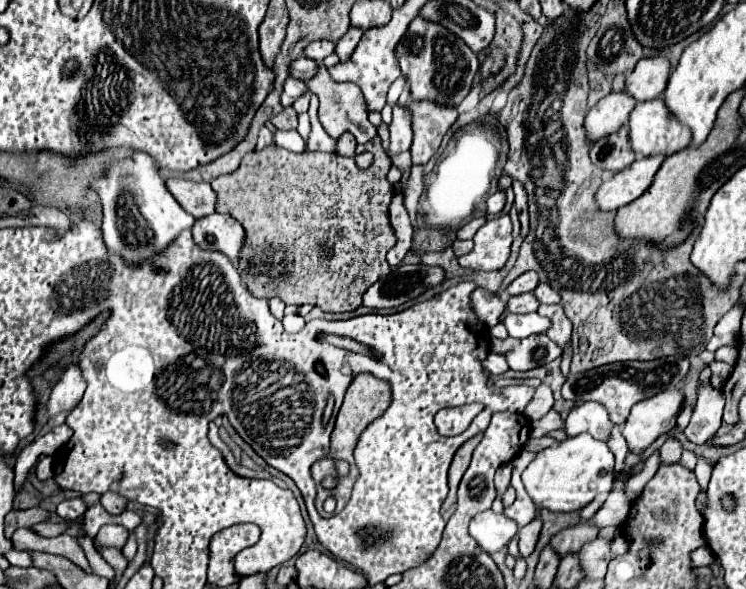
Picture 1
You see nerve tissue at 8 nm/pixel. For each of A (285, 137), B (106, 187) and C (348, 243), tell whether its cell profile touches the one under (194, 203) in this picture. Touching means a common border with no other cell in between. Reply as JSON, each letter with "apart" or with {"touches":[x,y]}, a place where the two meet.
{"A":"apart","B":{"touches":[178,202]},"C":{"touches":[215,197]}}

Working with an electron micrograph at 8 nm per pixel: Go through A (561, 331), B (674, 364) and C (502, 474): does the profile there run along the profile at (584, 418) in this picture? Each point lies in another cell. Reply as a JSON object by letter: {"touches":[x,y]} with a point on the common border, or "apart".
{"A":"apart","B":{"touches":[602,406]},"C":"apart"}

